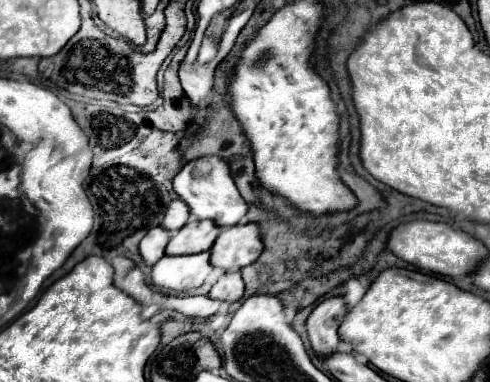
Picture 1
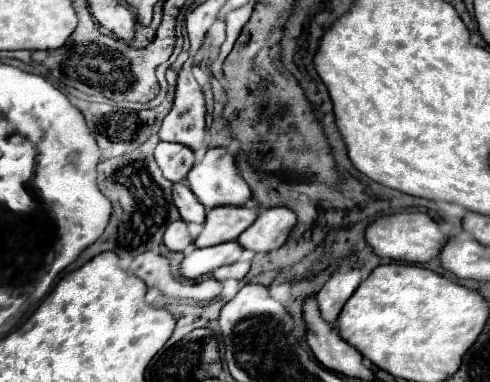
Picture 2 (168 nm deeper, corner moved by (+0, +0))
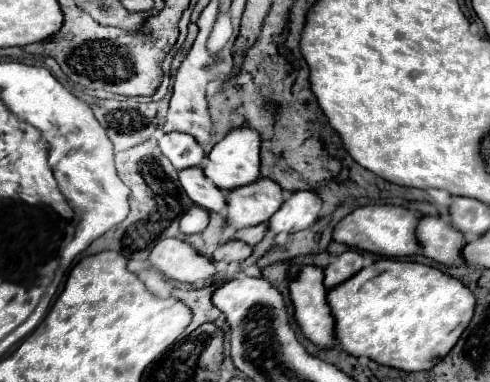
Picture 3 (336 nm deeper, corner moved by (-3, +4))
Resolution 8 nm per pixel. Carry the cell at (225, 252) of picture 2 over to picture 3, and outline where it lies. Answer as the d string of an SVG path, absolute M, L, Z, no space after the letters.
M260 223L260 225L254 225L254 227L246 227L246 229L240 229L232 235L232 239L240 239L244 243L248 243L250 247L254 247L256 243L262 241L262 237L266 235L268 231L268 225L266 223Z

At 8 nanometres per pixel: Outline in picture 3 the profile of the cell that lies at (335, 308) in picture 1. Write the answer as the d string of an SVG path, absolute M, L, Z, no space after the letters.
M358 251L342 253L334 263L324 269L324 285L326 289L334 289L352 275L356 275L364 267L364 259Z

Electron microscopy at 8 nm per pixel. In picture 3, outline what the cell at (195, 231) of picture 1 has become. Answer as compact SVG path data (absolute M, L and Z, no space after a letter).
M260 177L256 183L228 191L226 203L226 227L238 231L244 227L266 223L270 215L282 205L282 189L278 183Z

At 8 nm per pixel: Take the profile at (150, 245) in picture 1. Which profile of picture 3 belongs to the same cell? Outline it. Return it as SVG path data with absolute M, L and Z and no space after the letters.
M192 207L182 219L180 219L180 231L184 235L202 233L208 225L208 211L202 211L202 207Z

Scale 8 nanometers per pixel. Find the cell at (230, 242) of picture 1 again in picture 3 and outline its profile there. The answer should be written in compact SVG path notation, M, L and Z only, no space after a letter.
M296 191L268 219L268 231L274 235L302 231L318 219L320 207L322 201L318 195L314 195L312 191Z

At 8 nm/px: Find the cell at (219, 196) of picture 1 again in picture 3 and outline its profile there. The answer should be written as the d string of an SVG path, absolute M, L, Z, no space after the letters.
M246 127L234 129L222 141L218 141L212 147L212 151L208 153L206 165L202 167L204 175L216 187L220 187L220 191L232 191L236 187L244 187L248 183L254 183L260 177L260 173L258 173L258 167L260 167L258 151L260 151L260 135L256 131L246 129Z

